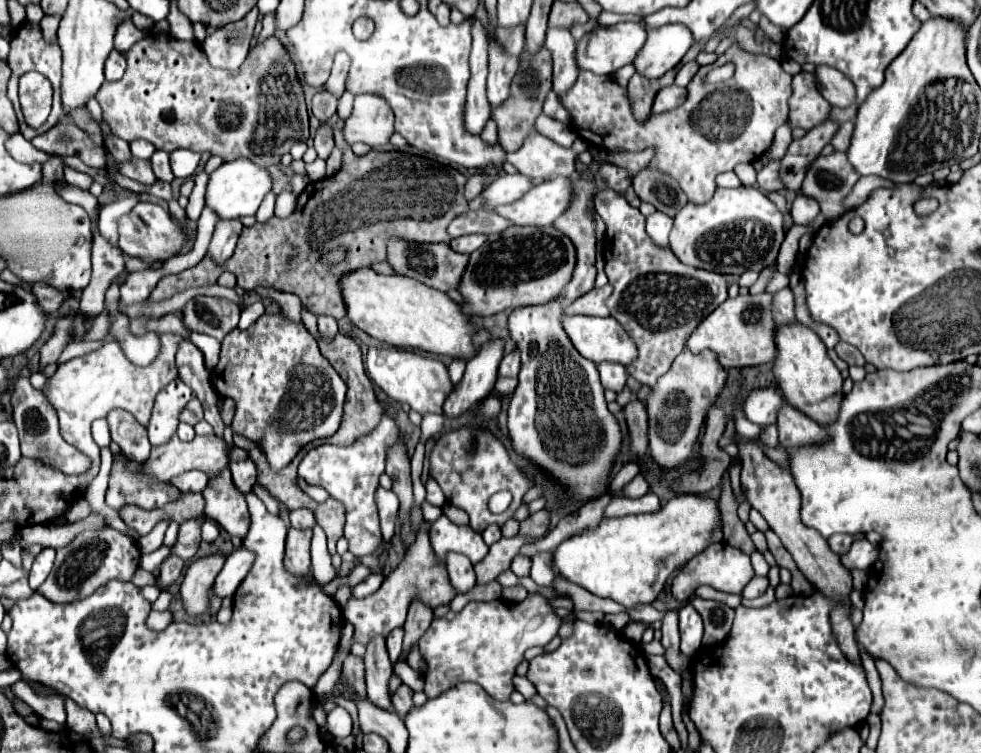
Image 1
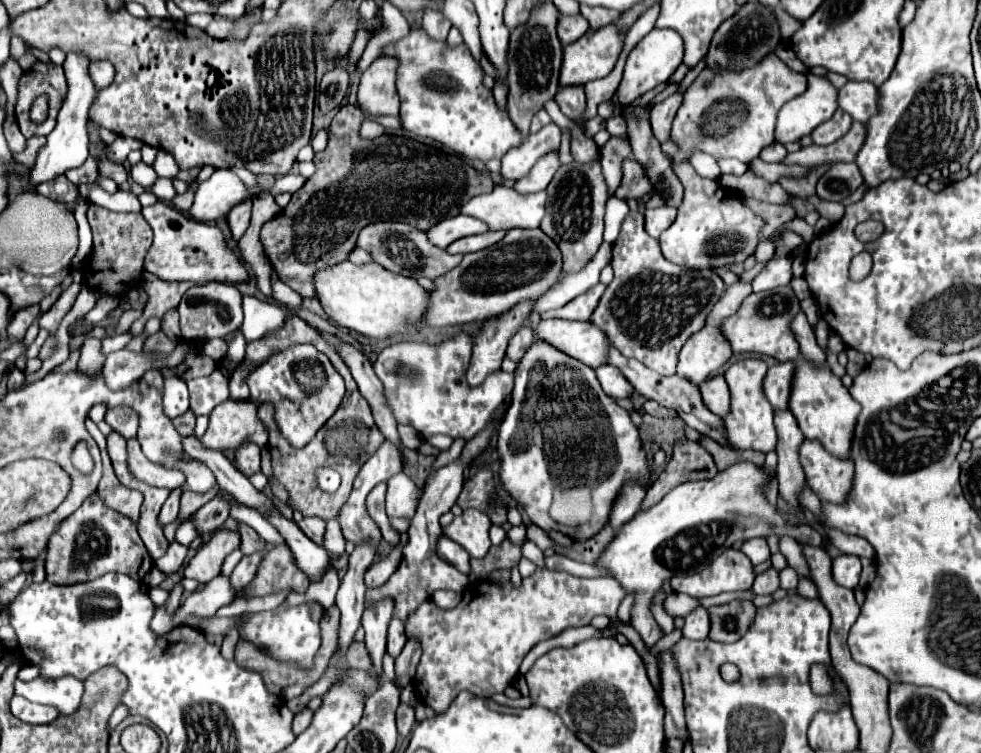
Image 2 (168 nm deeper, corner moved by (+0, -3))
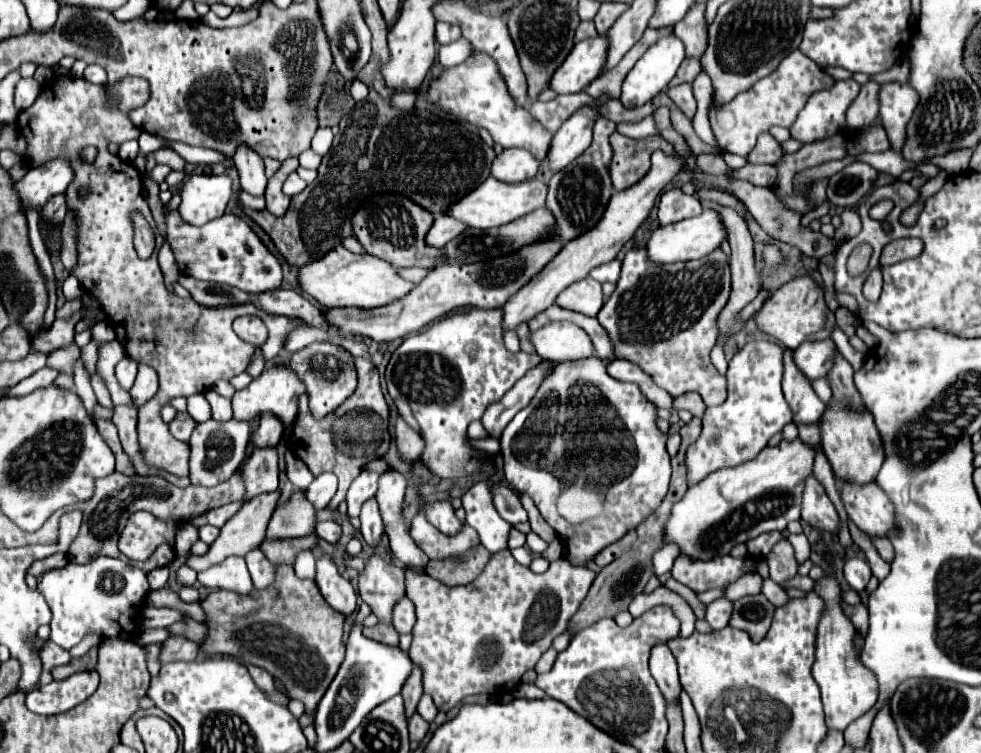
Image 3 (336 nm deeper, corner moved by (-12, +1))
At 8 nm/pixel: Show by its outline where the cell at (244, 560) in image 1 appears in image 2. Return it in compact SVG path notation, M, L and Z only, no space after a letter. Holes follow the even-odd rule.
M219 574L209 584L205 584L203 588L199 588L187 596L187 600L179 606L179 610L175 614L175 624L177 626L185 624L185 618L189 618L189 616L201 616L201 618L215 616L215 612L221 606L227 606L233 600L235 600L235 592L233 592L229 576Z

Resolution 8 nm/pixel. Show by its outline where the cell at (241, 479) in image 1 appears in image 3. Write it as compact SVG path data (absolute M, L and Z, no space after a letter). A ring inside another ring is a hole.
M263 414L259 430L253 436L255 446L277 446L283 434L283 422L275 414Z

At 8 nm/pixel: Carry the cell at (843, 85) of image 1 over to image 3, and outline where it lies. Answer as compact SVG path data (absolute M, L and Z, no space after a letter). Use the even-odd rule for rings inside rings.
M889 82L883 84L879 92L879 104L879 116L883 120L883 128L887 130L891 148L901 152L907 140L907 124L919 104L919 94L911 84Z

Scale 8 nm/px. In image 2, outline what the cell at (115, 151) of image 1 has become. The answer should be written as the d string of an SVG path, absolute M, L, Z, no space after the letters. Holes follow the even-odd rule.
M137 162L137 164L131 166L131 178L133 178L137 184L141 184L143 188L147 188L147 186L153 186L153 182L157 180L157 174L155 174L155 170L153 170L151 166L147 166L145 162Z

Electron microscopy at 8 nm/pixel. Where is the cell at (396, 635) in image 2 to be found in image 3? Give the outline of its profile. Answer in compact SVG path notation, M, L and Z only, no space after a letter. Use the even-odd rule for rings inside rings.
M407 596L399 598L393 606L393 626L399 634L409 634L415 624L415 610Z

